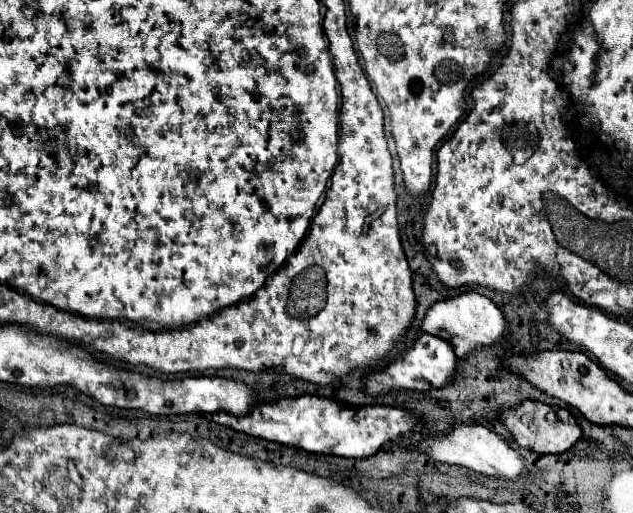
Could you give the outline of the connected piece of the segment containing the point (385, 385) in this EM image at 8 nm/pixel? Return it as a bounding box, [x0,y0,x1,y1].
[364,334,456,396]

